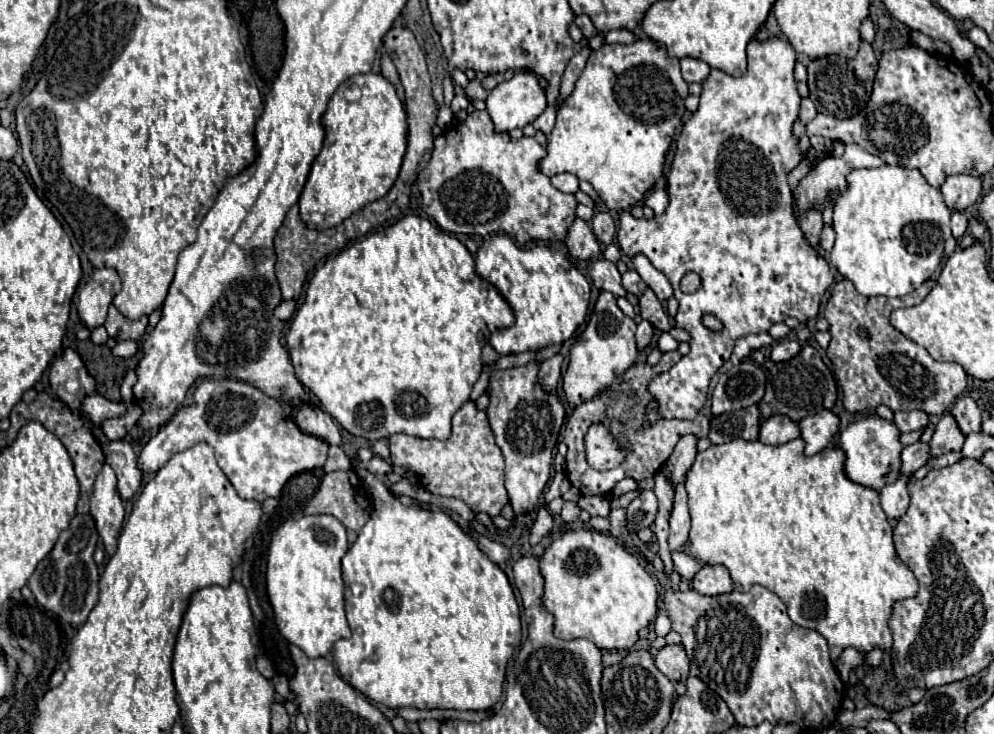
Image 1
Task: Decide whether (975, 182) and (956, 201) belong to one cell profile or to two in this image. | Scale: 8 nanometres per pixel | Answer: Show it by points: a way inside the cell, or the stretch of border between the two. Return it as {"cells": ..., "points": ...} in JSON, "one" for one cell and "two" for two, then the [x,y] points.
{"cells":"one","points":[[969,201]]}

